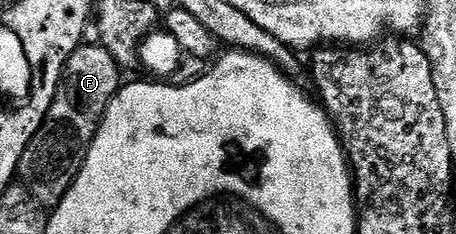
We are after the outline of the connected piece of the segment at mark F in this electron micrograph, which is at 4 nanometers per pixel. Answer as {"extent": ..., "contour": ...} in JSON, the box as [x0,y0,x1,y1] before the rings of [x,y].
{"extent":[19,45,122,209],"contour":[[[101,45],[88,46],[77,47],[68,58],[50,105],[50,113],[46,113],[43,125],[30,145],[26,145],[26,153],[22,153],[19,182],[45,209],[55,209],[66,197],[82,169],[84,158],[88,156],[88,146],[94,141],[112,98],[122,86],[122,68],[111,53]]]}

